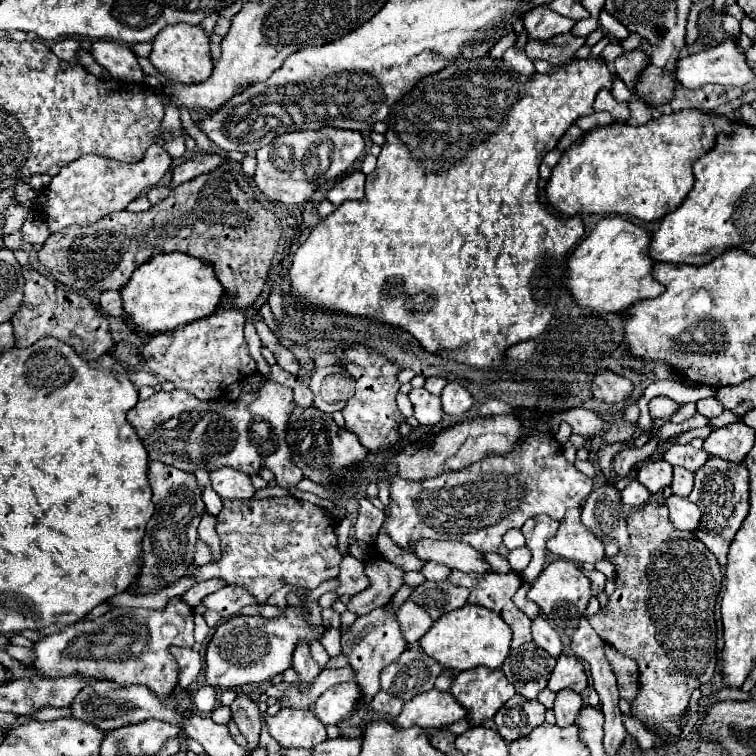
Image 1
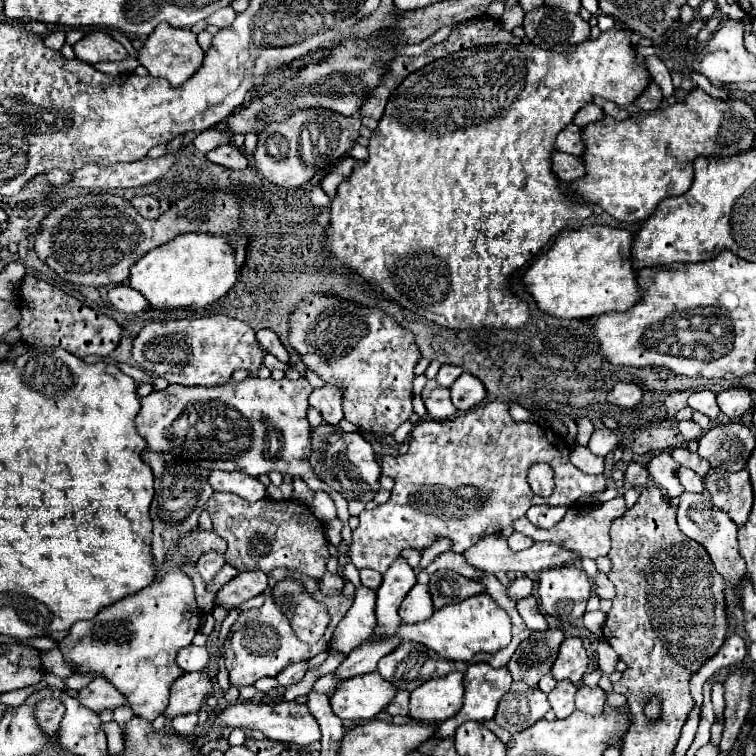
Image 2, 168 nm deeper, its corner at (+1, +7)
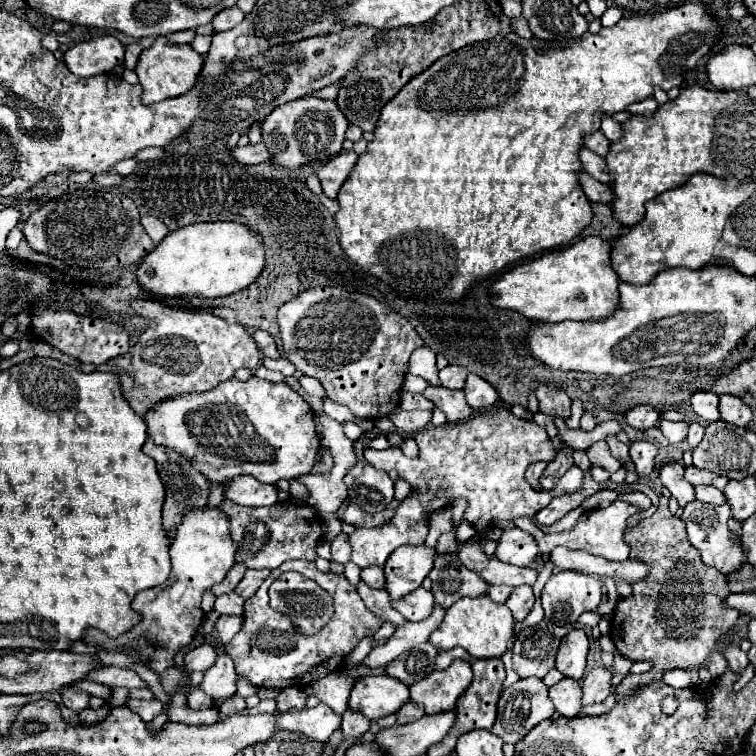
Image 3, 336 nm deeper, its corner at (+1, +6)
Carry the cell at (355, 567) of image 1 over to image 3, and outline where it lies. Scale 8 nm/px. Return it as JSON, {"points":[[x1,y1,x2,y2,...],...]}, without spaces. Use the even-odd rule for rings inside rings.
{"points":[[367,567,361,571,361,579,369,585,369,587,385,587,385,573,381,567]]}

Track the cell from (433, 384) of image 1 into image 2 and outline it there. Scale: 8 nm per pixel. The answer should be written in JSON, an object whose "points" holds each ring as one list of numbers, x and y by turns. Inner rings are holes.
{"points":[[443,364,441,368,439,368,439,372,437,372,437,382,441,384,441,386,445,386,445,388,449,388,459,376,463,374,463,370,461,368,457,368,457,366,447,366,447,364]]}

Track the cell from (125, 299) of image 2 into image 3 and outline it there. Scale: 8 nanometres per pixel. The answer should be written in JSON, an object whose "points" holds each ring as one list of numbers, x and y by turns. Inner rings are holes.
{"points":[[133,301,133,309,139,315,155,321,155,343,137,343,131,351,135,387,123,393,131,409,141,417,145,417,147,411,161,401,185,393,205,393,231,379,239,367,255,371,259,365,259,347,247,329,235,323,227,323,211,313,173,309,159,301]]}

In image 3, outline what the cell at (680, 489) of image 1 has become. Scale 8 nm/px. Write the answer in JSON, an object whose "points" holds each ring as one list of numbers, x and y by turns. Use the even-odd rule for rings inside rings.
{"points":[[699,485,699,489,695,489,695,495,697,495,697,499,701,503,707,503,707,505,725,505,727,503,723,491,719,491,719,489,711,487,711,485,707,485,707,487]]}

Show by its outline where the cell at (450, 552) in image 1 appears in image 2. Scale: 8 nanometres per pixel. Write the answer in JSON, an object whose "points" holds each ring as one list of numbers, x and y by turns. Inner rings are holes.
{"points":[[495,534,495,536,487,536,483,540,479,540,479,544,467,548,463,552,467,564,483,570,483,572,491,572,491,574,497,574,497,572,523,572,523,574,537,574,541,570,547,570,547,568,557,568,557,566,563,566,571,560,577,560,577,556,573,552,567,552,565,548,557,546,557,544,551,544,551,542,537,542,533,544,531,548,523,550,523,552,511,552,509,546,507,546,507,540,501,536,501,534]]}

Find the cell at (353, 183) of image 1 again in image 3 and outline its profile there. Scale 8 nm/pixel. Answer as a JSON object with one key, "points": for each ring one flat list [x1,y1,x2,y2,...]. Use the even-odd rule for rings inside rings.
{"points":[[341,151,339,155,331,157,325,165,319,167,317,175,319,175,319,181,321,181,323,193,329,199,337,197,341,185,345,183,345,177,351,173,355,161,357,161,357,153,355,151]]}

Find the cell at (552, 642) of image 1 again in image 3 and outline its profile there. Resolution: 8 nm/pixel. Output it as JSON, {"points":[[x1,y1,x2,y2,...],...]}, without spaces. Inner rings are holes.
{"points":[[521,585,521,587,513,589,513,593,505,601,505,605,511,609,515,621,523,621,529,615,529,611,533,609,533,601,535,601,535,597,533,597,531,587]]}

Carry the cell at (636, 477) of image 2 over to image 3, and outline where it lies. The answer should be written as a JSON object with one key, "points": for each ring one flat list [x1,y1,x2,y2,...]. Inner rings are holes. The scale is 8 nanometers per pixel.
{"points":[[633,441,631,449,629,449,629,455,635,463,635,469,637,469,639,477,647,477,653,471,653,459,657,455,657,449,659,447,651,441]]}

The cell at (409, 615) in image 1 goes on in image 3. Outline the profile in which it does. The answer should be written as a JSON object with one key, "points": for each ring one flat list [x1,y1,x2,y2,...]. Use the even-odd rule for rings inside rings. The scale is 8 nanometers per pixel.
{"points":[[423,587,407,593,407,597,401,597,397,601,393,601,393,609,397,609,407,621,427,619,431,615,433,605,435,605,433,595]]}

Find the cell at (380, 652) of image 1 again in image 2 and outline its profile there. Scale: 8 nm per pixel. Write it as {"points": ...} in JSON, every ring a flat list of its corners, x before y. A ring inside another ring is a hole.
{"points":[[397,558,391,568,383,574,383,582,379,586,377,594,377,604,375,604,375,616,377,616,377,624,373,634,365,640,365,642,375,642,381,638,393,638,397,636,399,628,401,628,401,618,397,614,403,598,407,596,407,592,415,586,417,578,413,568,403,560]]}

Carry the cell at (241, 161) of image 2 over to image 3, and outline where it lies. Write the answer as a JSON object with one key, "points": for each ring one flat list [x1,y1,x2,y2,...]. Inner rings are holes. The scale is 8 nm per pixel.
{"points":[[263,143,257,145,247,145,247,147,235,147,231,153,235,153,237,161,243,161,243,165,255,165,255,163,265,163,271,161,273,155,267,151]]}

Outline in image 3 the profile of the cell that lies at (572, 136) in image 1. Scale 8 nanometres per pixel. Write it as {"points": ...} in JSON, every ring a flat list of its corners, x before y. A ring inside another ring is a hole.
{"points":[[587,147,581,149,579,157,581,157,581,163,583,163,583,169,585,169,591,177,595,177,597,181,601,181,601,183,605,183,605,185,611,183,611,177,609,177,609,171,607,171,607,163,605,163,605,159,601,159,599,155,591,153]]}

